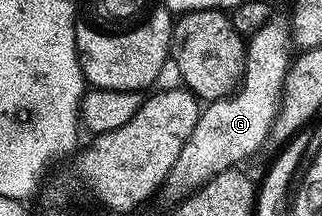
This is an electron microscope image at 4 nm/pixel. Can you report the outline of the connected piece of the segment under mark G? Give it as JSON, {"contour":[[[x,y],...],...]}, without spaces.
{"contour":[[[271,18],[255,35],[249,36],[240,86],[234,94],[207,102],[201,108],[196,129],[192,129],[190,141],[184,145],[180,157],[176,157],[176,165],[170,170],[171,184],[182,187],[187,183],[187,188],[197,188],[214,175],[242,165],[249,155],[261,149],[266,138],[271,138],[274,118],[282,105],[286,75],[292,64],[290,47],[292,27],[286,19]]]}

